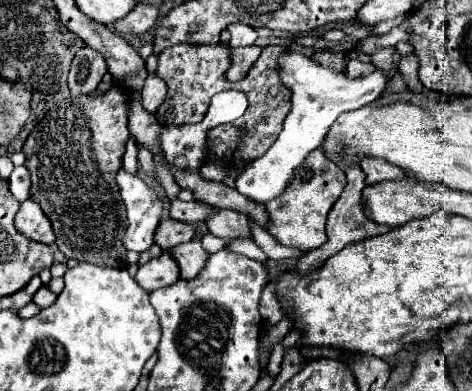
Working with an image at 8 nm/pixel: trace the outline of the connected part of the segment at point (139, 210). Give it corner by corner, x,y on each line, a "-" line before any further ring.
124,168
118,170
116,184
130,222
124,236
124,246
128,251
142,253
154,244
154,232
160,224
164,202
138,174
130,174

